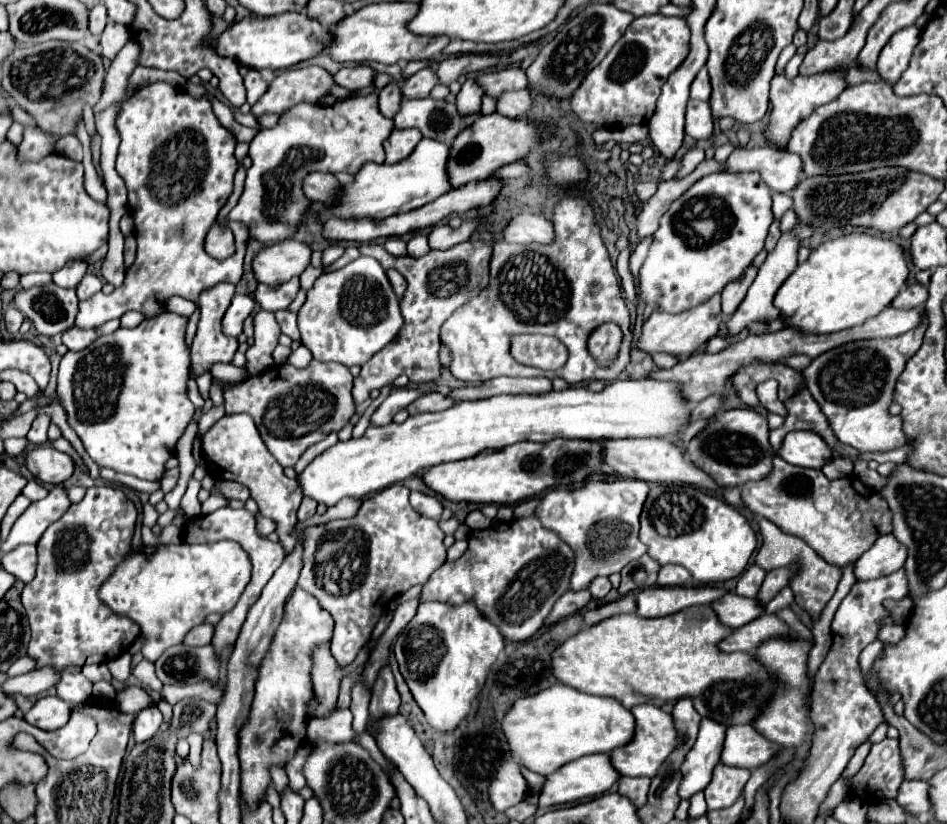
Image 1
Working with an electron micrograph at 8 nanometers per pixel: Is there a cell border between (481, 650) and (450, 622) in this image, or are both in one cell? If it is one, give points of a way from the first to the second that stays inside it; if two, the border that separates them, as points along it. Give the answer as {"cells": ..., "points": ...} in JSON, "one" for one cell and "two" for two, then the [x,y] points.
{"cells":"one","points":[[457,645]]}

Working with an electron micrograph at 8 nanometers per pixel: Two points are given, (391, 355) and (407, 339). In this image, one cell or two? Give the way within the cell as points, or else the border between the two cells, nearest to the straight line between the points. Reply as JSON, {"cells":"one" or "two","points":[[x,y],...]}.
{"cells":"one","points":[[401,349]]}

